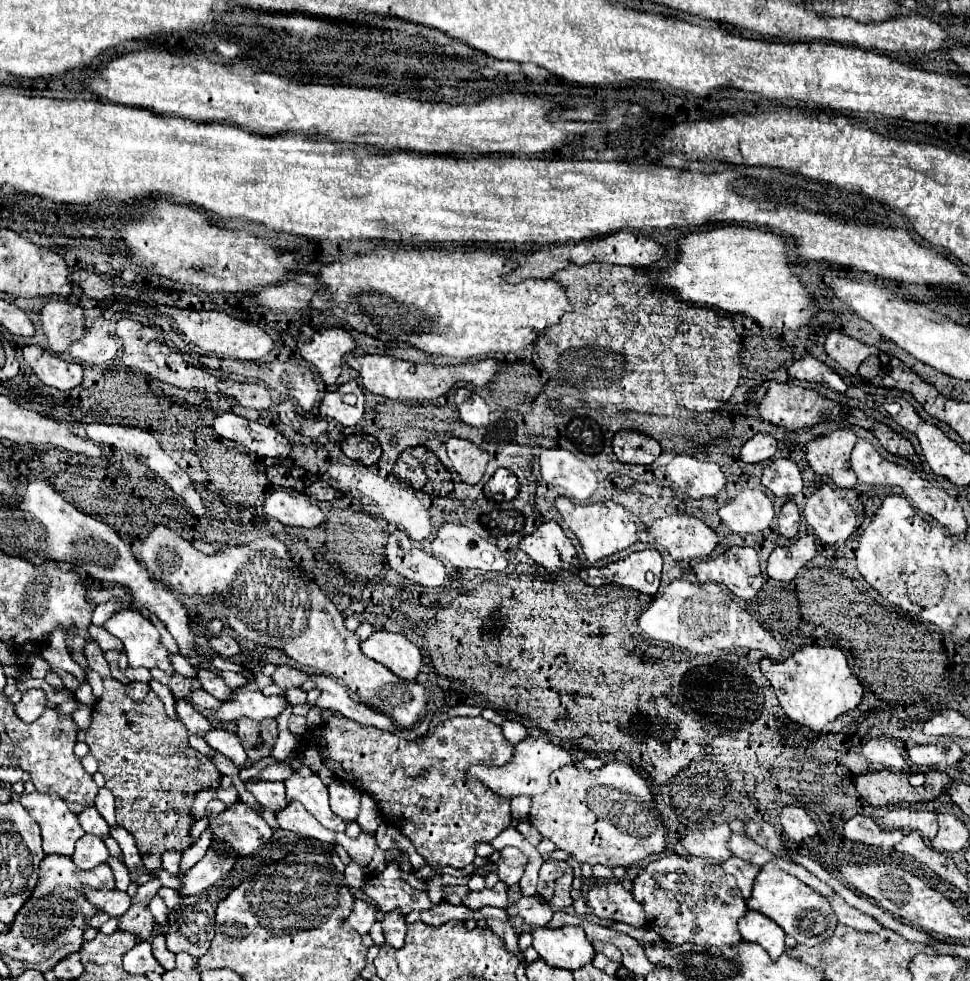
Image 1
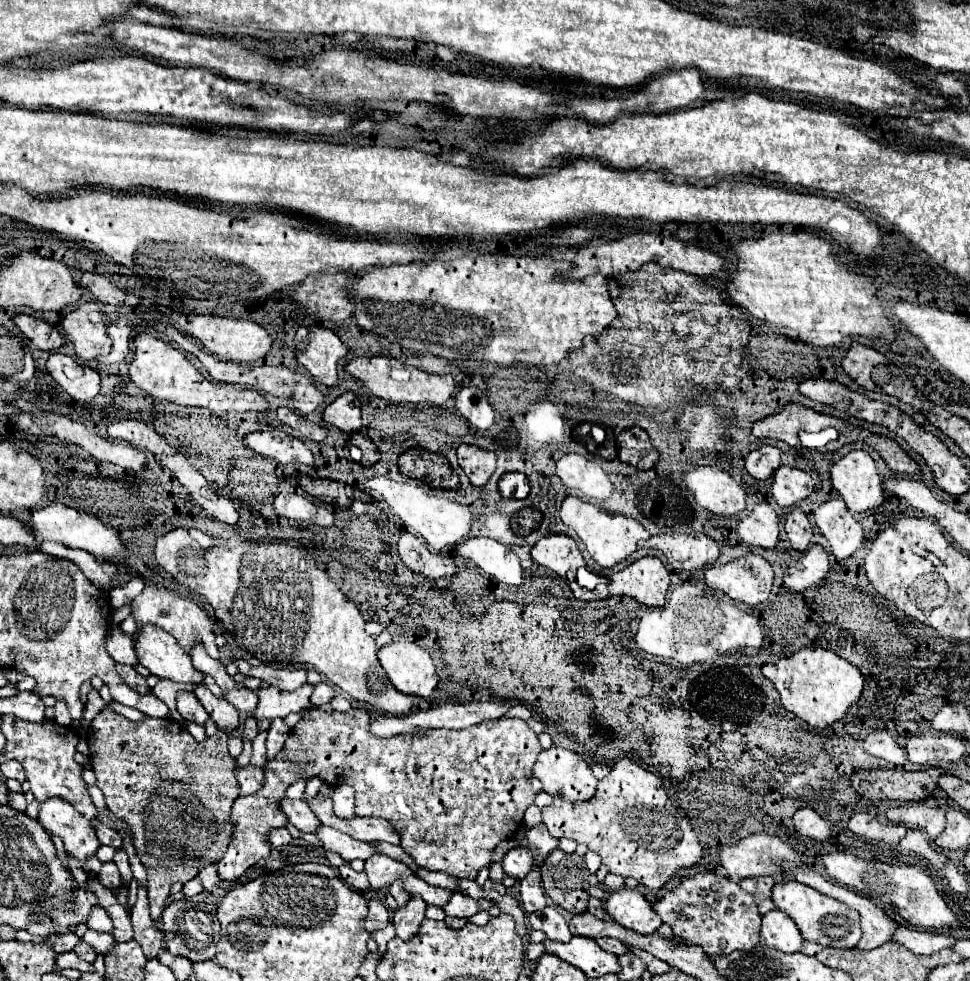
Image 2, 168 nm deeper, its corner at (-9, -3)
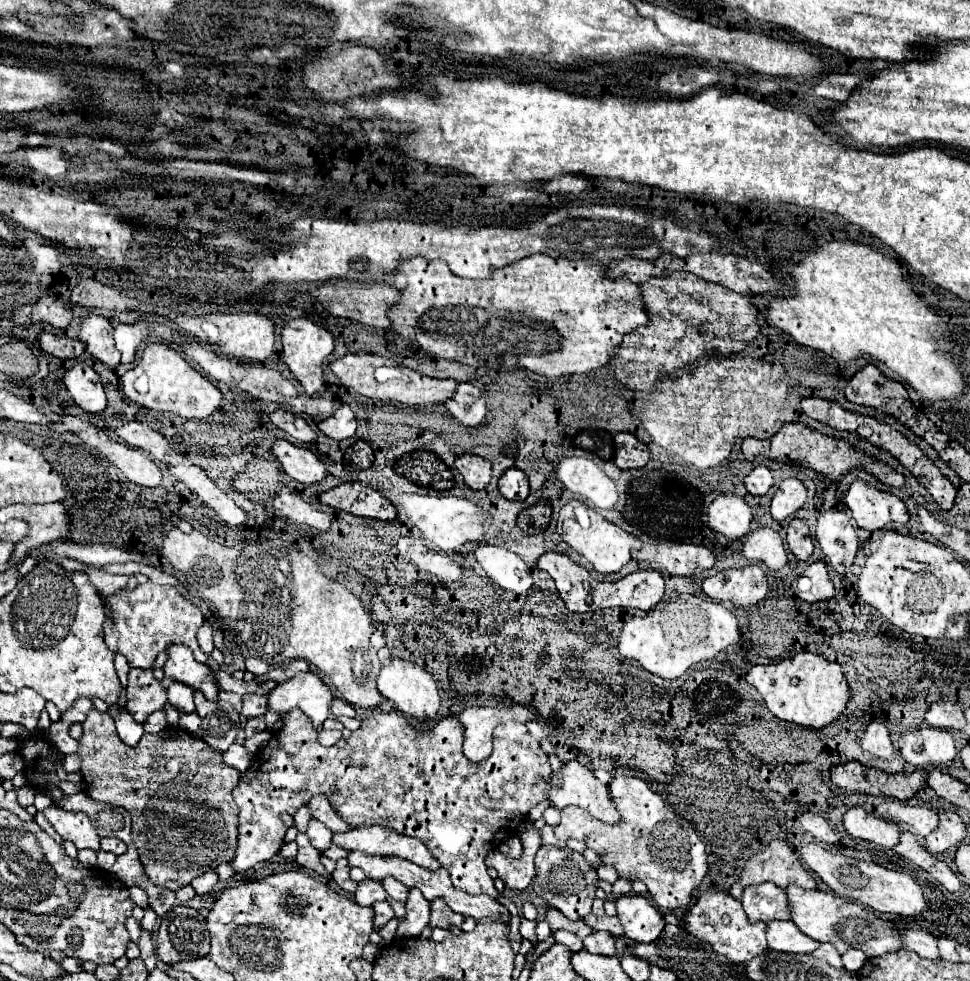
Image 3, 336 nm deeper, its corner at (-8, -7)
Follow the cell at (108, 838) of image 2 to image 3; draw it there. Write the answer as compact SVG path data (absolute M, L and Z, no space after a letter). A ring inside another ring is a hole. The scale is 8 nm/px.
M101 838L101 850L121 856L127 848L125 848L125 842L119 840L119 838Z

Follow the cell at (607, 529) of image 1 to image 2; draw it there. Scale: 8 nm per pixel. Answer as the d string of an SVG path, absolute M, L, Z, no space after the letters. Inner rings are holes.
M576 496L564 498L562 508L560 508L560 520L580 536L580 540L584 542L592 560L596 564L600 564L602 568L616 566L620 560L628 558L636 550L638 540L650 538L648 530L644 526L640 526L636 520L626 518L622 514L608 514L608 512L600 510L598 506L586 502L582 498L576 498Z

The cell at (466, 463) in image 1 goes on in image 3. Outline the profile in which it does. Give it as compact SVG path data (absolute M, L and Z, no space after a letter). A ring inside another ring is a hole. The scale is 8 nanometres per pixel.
M461 454L455 460L455 466L461 472L465 484L473 490L483 490L491 480L491 462L481 456Z

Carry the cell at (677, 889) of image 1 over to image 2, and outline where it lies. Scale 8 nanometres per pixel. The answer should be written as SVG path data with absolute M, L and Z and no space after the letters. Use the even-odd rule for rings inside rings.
M698 872L682 878L674 890L654 904L662 922L670 924L674 934L688 944L698 944L706 954L730 954L734 950L752 950L760 944L760 912L750 894L730 878L712 872Z

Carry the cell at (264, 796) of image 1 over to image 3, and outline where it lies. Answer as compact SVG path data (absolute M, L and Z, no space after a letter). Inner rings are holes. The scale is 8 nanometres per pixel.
M315 818L309 820L309 828L307 828L305 834L309 836L311 844L317 850L325 850L325 848L331 846L331 830L325 824L321 824L319 820L315 820Z

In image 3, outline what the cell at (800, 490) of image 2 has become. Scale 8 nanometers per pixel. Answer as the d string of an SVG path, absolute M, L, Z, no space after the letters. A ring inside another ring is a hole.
M787 478L779 484L771 500L771 516L781 524L807 500L807 488L797 478Z

